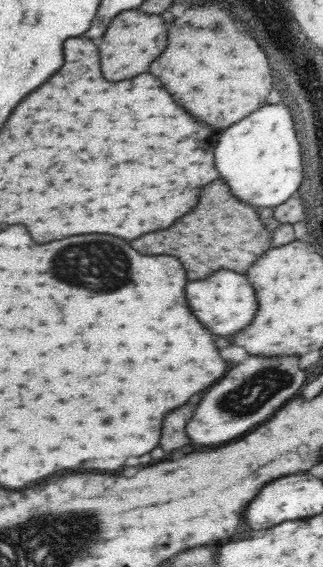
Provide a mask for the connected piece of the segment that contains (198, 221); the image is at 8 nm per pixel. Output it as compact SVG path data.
M217 180L203 188L199 206L191 214L183 216L183 220L177 220L177 224L173 224L167 230L149 232L131 244L145 256L153 256L153 254L177 256L183 262L187 276L191 280L205 280L221 268L245 274L249 270L249 266L263 252L267 252L271 248L271 238L272 231L265 230L265 226L259 220L257 210L253 206L247 206L245 202L237 200L237 196L231 194L225 180Z

